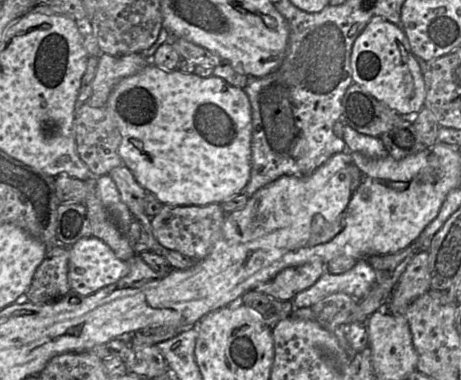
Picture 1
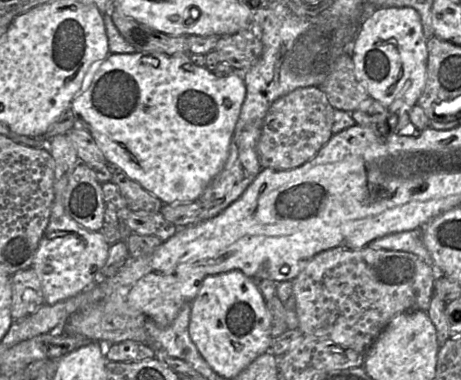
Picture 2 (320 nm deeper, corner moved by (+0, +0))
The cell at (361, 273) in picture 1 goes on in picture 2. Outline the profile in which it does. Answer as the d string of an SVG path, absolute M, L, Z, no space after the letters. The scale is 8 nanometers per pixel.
M423 228L388 234L369 242L367 246L375 250L410 252L420 257L430 267L434 267L434 260L424 244Z

